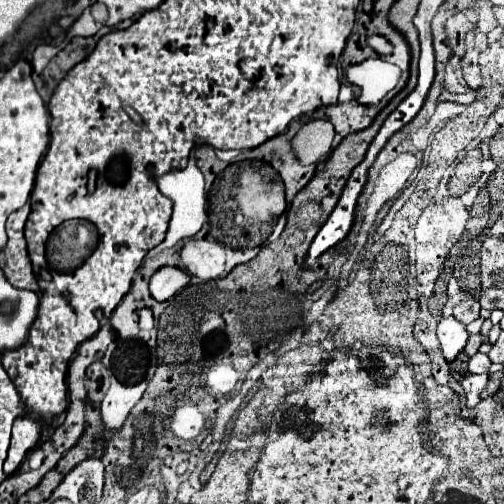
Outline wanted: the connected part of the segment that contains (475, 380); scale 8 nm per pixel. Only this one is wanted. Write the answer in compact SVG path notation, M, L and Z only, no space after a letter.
M469 374L469 376L465 376L463 380L461 380L461 386L463 386L463 390L465 390L465 398L467 398L467 406L469 408L473 408L473 406L477 406L479 404L479 394L481 394L481 390L487 386L487 378L489 378L489 374Z

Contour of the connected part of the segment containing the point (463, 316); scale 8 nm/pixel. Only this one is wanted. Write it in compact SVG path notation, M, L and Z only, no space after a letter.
M467 298L463 302L459 302L453 308L453 316L461 322L461 324L471 324L473 320L479 318L479 302L475 298Z

